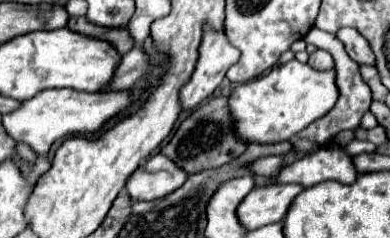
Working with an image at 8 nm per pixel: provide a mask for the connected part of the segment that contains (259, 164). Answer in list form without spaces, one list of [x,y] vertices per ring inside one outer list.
[[[267,156],[263,160],[257,160],[253,166],[253,174],[263,174],[263,176],[271,176],[279,166],[281,166],[281,156]]]

